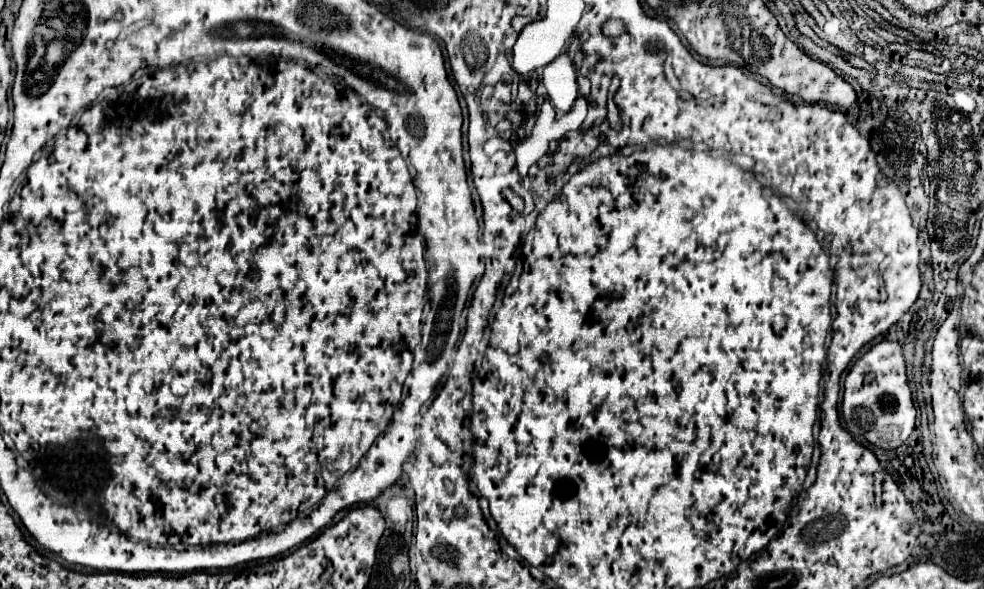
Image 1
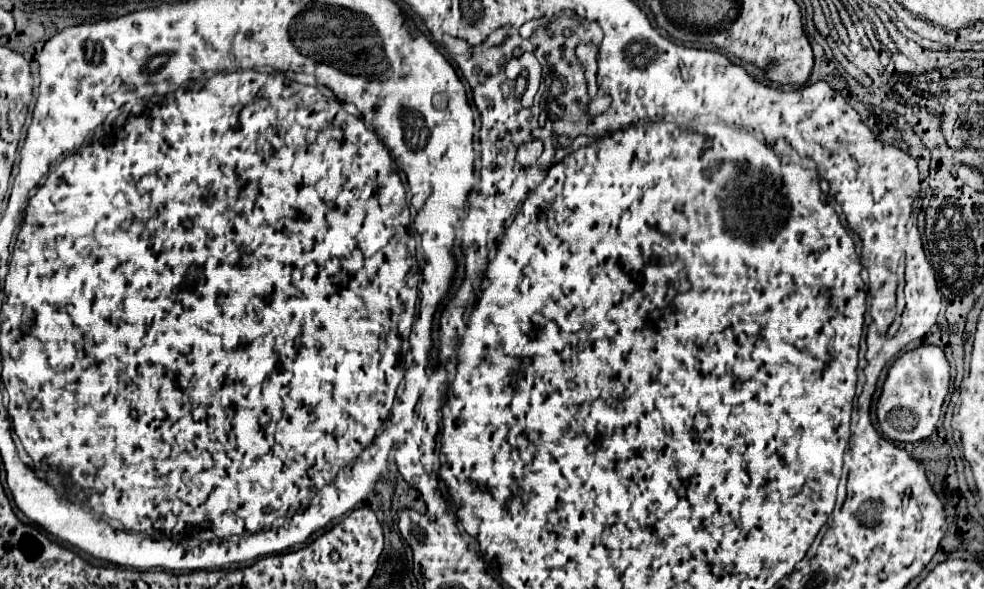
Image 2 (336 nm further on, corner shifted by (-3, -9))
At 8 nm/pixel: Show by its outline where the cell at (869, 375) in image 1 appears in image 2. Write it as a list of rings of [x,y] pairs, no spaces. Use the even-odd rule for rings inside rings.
[[[921,345],[903,353],[889,369],[877,399],[877,421],[883,437],[895,443],[917,443],[927,439],[937,425],[941,403],[949,389],[949,363],[935,345]]]

